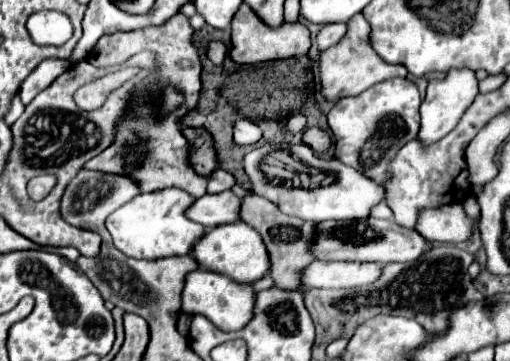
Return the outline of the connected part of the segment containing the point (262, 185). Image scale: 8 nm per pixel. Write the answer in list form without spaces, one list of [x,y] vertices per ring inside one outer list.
[[[298,144],[298,156],[310,156],[310,166],[330,172],[334,176],[334,182],[328,186],[320,186],[318,189],[301,189],[285,186],[272,186],[270,182],[266,182],[264,174],[260,174],[260,168],[256,166],[256,162],[260,162],[260,158],[264,156],[264,150],[254,148],[252,152],[248,152],[242,158],[242,166],[244,172],[252,184],[252,192],[258,196],[266,196],[270,202],[274,202],[280,212],[288,214],[288,216],[296,216],[296,218],[304,218],[304,220],[312,220],[312,222],[322,222],[322,220],[354,220],[354,218],[366,218],[370,208],[374,204],[378,204],[384,198],[384,188],[378,186],[374,180],[366,178],[364,174],[360,174],[358,170],[338,162],[338,160],[322,160],[322,158],[312,158],[312,148],[306,144]]]

